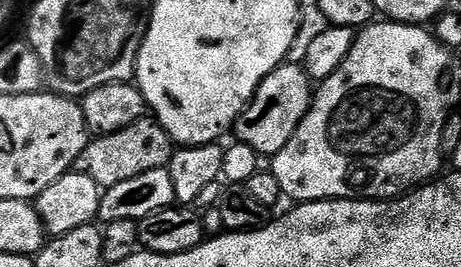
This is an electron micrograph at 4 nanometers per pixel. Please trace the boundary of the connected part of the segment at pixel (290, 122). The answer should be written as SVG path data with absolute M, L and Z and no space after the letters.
M299 63L279 64L258 86L254 98L244 107L244 113L236 119L234 136L237 141L250 146L261 157L276 156L290 142L298 130L302 118L306 118L314 95L313 81Z

